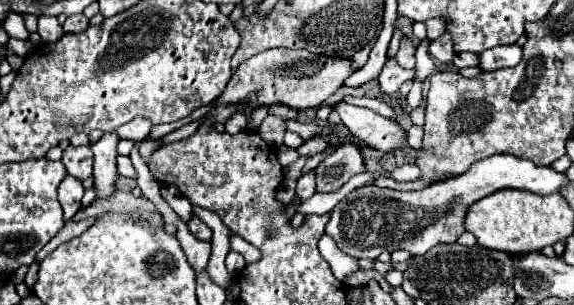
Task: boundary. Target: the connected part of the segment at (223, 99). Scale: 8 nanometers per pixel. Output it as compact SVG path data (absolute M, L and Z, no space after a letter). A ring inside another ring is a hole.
M273 48L265 50L249 60L241 62L233 72L227 88L215 102L215 106L205 114L205 124L225 124L233 114L245 114L247 108L259 106L273 106L283 104L293 110L307 110L317 108L323 100L335 94L343 80L351 76L351 60L343 58L329 58L329 56L315 56L309 50L289 50L289 48ZM237 106L237 108L227 108Z

